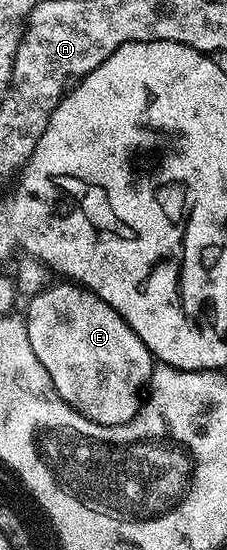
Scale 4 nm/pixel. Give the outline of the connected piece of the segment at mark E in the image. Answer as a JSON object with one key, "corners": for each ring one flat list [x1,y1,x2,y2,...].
{"corners":[[70,281,55,282,26,300,25,322,29,345,33,345,37,361,45,365,45,373,49,373,49,381,53,381,55,391,70,407,76,407,86,419,97,425,125,425,125,421,139,412,139,390,142,387,144,390,150,384,152,353,141,341,141,337,133,333,129,324,89,288]]}

